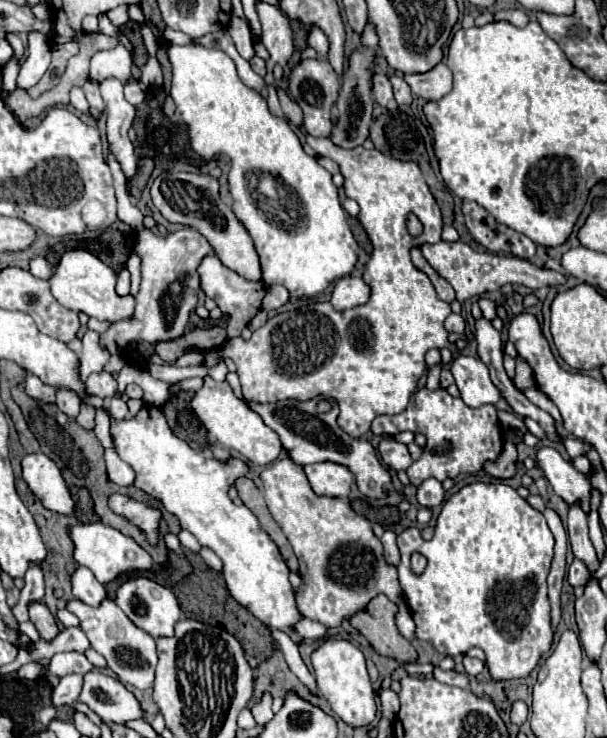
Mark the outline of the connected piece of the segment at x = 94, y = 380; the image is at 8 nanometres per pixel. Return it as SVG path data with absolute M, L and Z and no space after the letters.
M102 371L102 373L92 373L88 379L86 379L86 387L90 393L102 397L102 399L110 399L114 395L118 395L118 385L116 385L116 379Z

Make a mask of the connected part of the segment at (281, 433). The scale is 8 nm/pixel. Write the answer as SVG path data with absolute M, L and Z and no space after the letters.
M310 399L310 401L278 401L278 403L250 403L246 401L246 405L256 411L262 421L276 431L276 435L280 437L284 451L288 453L288 457L304 467L310 463L322 463L322 461L332 461L338 465L344 465L346 469L350 469L356 477L356 485L360 489L362 495L370 497L370 499L384 499L388 497L388 485L392 483L390 471L380 463L380 457L376 453L376 449L372 447L370 441L366 439L354 439L348 433L344 433L338 425L338 405L334 403L332 411L328 413L318 413L316 405L318 399Z

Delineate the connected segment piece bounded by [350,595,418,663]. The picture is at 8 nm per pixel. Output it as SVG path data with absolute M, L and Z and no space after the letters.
M378 595L370 601L368 609L356 613L350 623L368 639L376 653L396 659L398 663L412 663L418 659L418 653L396 629L396 613L398 607L386 595Z

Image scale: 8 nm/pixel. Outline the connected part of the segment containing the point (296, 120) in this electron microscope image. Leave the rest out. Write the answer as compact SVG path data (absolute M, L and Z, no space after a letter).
M276 89L278 93L278 99L280 99L280 105L282 105L282 111L286 119L288 119L291 125L299 126L303 124L303 113L300 107L290 99L290 95L284 91L284 89Z

